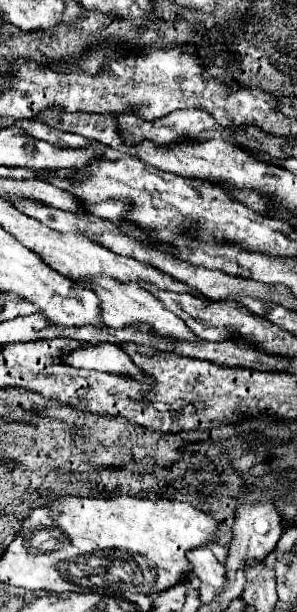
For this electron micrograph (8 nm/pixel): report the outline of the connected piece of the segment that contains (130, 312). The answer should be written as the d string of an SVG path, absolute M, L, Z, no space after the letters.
M94 277L84 287L98 293L98 297L102 301L102 321L110 329L126 329L134 323L144 323L144 325L150 325L154 329L154 333L158 333L162 337L170 337L174 341L198 341L198 335L178 315L168 311L150 291L138 287L136 283L120 283L110 277Z

